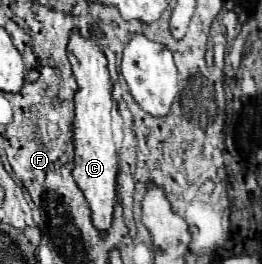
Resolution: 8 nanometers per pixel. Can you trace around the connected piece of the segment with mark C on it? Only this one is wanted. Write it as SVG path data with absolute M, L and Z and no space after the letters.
M94 25L88 35L82 35L78 29L72 31L68 41L68 59L72 63L72 71L78 83L76 101L76 117L74 117L74 181L84 193L92 209L92 221L96 229L106 231L112 223L114 211L114 187L116 187L116 171L118 171L118 153L112 137L112 117L110 109L112 101L112 81L108 75L108 59L104 49L100 47L100 39L104 33L98 25Z

